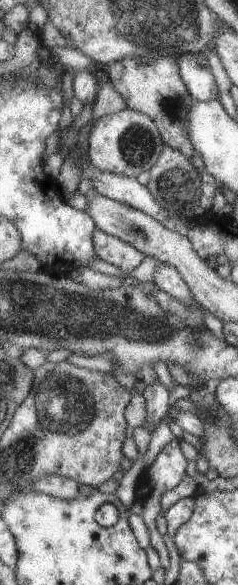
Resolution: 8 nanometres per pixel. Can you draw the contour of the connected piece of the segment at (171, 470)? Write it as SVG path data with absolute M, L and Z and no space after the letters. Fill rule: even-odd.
M173 437L162 450L157 454L156 459L142 474L142 478L139 480L135 499L141 501L141 513L140 517L145 524L149 534L149 542L151 547L156 551L159 557L159 566L163 569L170 568L172 566L172 556L170 556L170 550L168 550L168 544L164 540L164 536L160 534L158 530L158 518L162 516L162 506L160 506L160 497L162 494L166 494L168 490L174 490L186 476L186 468L188 468L188 458L184 456L182 448L180 448L180 442L178 437Z

